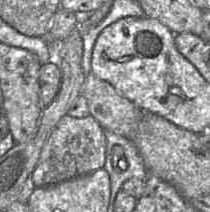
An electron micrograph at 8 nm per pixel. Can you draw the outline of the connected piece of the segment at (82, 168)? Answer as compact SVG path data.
M89 114L83 118L63 116L42 148L38 163L33 171L36 187L89 174L105 165L107 151L106 135L100 123Z

